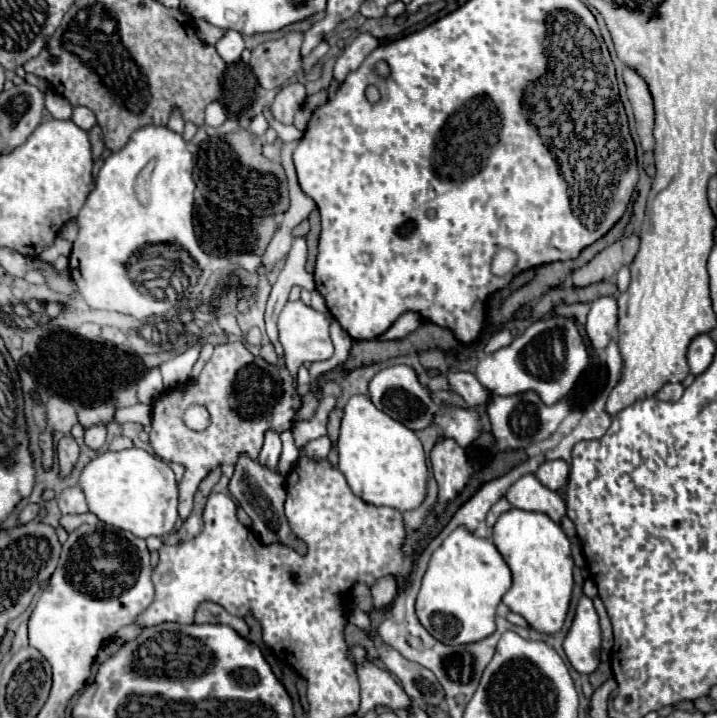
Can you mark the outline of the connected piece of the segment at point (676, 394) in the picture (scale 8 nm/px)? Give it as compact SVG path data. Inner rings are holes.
M665 384L657 392L657 398L663 400L663 402L677 402L683 396L683 392L685 392L685 388L681 384Z

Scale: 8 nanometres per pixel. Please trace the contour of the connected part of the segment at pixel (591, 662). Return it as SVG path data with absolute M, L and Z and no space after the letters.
M587 596L579 600L573 626L563 642L565 654L571 666L581 674L591 674L601 662L601 628L593 608L593 601Z

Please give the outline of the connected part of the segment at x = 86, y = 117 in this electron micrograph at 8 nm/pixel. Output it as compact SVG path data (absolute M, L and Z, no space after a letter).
M77 106L73 108L73 118L71 118L79 128L83 128L85 132L89 132L95 124L97 124L97 118L91 110L87 110L85 106Z

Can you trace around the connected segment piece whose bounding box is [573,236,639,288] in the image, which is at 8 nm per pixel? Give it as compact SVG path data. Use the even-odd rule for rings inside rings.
M629 236L621 238L603 252L599 252L589 264L573 272L573 286L583 288L587 284L597 284L599 280L613 280L615 272L621 266L629 266L631 260L637 256L639 238Z

